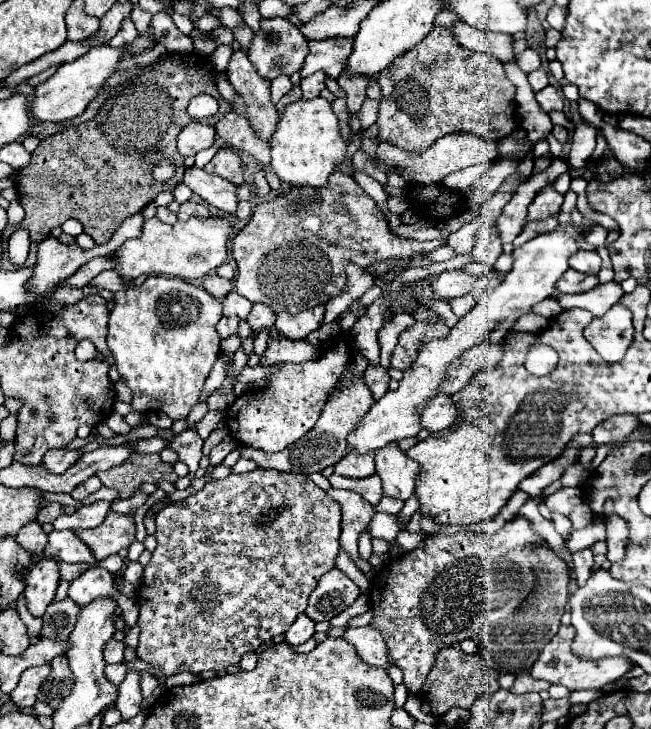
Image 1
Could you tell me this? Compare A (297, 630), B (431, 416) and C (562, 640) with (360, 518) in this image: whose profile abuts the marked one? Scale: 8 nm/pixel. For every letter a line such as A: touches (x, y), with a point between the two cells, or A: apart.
A: apart
B: apart
C: apart

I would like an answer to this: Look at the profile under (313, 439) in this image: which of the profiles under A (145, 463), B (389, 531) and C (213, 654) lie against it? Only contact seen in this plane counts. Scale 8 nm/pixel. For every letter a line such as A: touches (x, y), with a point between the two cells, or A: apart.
A: apart
B: apart
C: touches (283, 471)

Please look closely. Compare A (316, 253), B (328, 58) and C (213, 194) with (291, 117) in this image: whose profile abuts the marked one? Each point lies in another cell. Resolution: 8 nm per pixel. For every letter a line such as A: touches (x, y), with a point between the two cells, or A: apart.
A: touches (314, 187)
B: apart
C: apart

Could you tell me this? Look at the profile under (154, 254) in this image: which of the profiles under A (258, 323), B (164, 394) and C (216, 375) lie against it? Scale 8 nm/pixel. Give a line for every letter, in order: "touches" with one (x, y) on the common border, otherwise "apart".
A: apart
B: touches (171, 276)
C: apart

